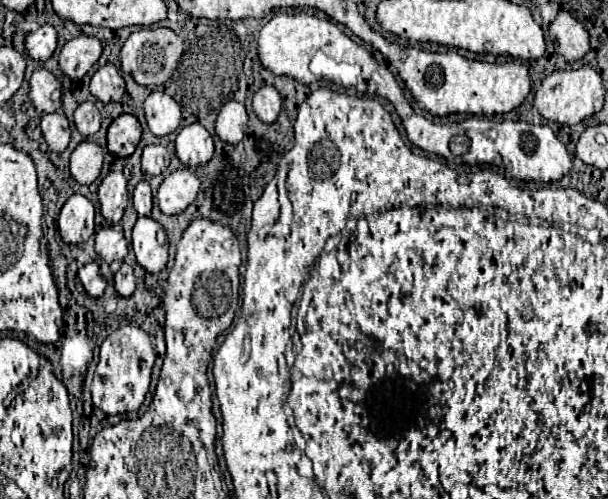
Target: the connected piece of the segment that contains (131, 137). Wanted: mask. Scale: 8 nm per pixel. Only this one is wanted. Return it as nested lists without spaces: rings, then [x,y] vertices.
[[[120,115],[108,127],[108,149],[116,157],[130,157],[140,143],[142,127],[134,115]]]

